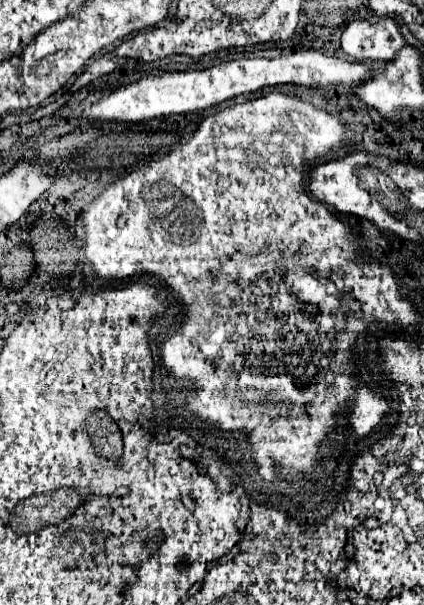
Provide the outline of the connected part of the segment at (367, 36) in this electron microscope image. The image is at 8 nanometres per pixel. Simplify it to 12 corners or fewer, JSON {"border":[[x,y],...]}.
{"border":[[391,17],[353,21],[341,47],[355,59],[391,61],[405,35]]}

